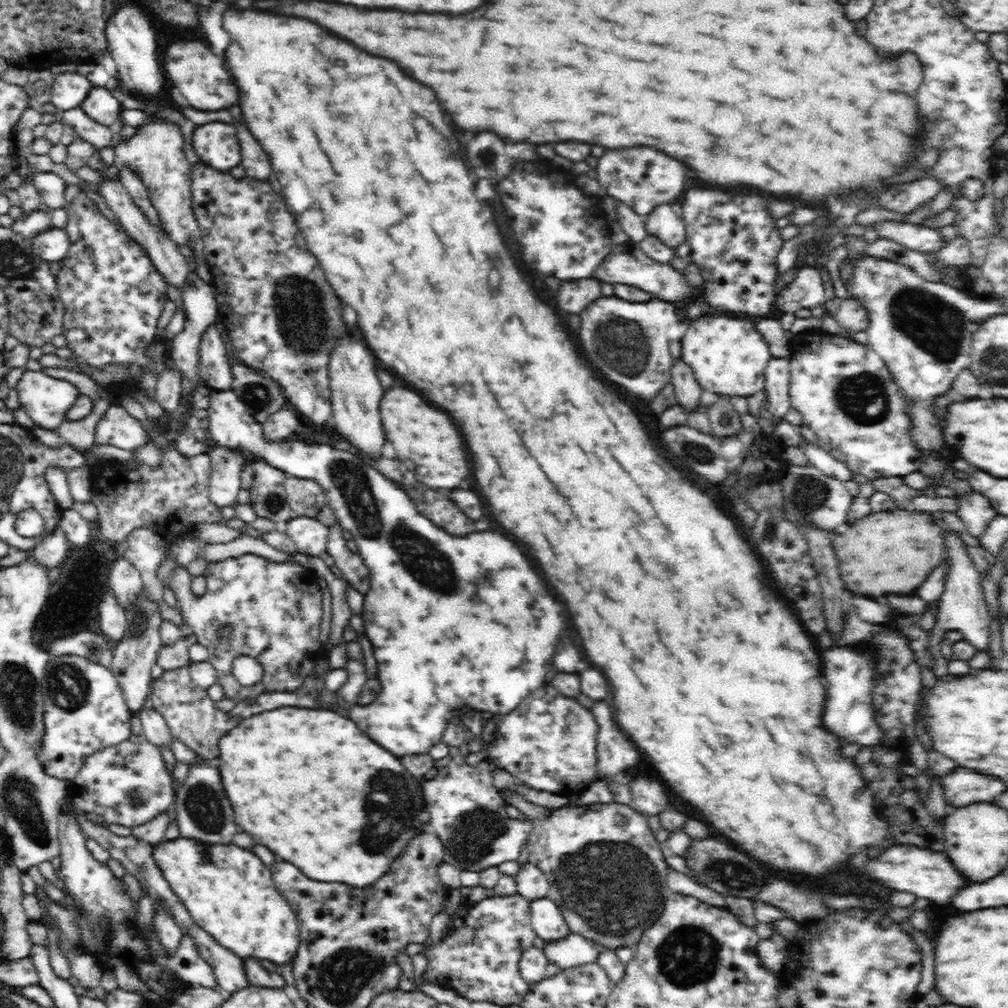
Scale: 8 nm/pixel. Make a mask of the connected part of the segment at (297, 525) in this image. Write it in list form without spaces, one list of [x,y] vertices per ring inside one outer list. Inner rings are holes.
[[[295,516],[286,525],[285,532],[294,541],[298,553],[316,557],[327,553],[329,528],[318,519]]]

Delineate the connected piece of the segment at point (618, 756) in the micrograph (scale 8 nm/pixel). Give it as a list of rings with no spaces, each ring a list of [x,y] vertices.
[[[598,700],[591,711],[599,728],[596,742],[596,778],[614,778],[617,774],[629,773],[638,764],[638,750],[624,736],[624,732],[620,732],[608,702]]]

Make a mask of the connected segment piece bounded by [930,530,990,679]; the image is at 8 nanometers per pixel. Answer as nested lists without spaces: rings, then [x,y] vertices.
[[[945,532],[946,556],[943,564],[947,566],[945,570],[944,582],[942,583],[942,596],[937,603],[937,616],[935,627],[930,635],[930,652],[934,650],[934,674],[938,679],[944,679],[948,676],[948,660],[944,658],[940,650],[940,642],[943,641],[946,631],[959,630],[964,640],[970,643],[978,652],[986,651],[988,642],[990,642],[990,618],[986,610],[986,600],[982,593],[982,582],[980,573],[974,564],[974,561],[967,554],[964,542],[952,532]]]

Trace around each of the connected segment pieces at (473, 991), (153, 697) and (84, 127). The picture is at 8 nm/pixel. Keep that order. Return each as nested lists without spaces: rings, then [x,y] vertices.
[[[521,895],[486,897],[486,900],[480,900],[476,904],[466,904],[466,908],[462,908],[460,914],[452,918],[452,934],[448,934],[438,946],[424,950],[426,972],[422,977],[426,977],[426,983],[452,988],[458,992],[458,996],[472,1002],[491,1002],[503,1007],[518,1005],[529,989],[518,970],[518,962],[522,952],[533,946],[536,936],[531,925],[530,903]]]
[[[184,666],[164,671],[159,678],[152,680],[148,703],[164,717],[173,738],[190,748],[201,760],[212,761],[212,758],[218,758],[220,738],[236,728],[242,717],[234,718],[229,712],[216,709],[206,691],[191,679],[189,667]]]
[[[81,107],[62,111],[61,122],[73,126],[77,136],[93,144],[95,150],[110,147],[112,144],[112,136],[116,128],[92,120]]]

